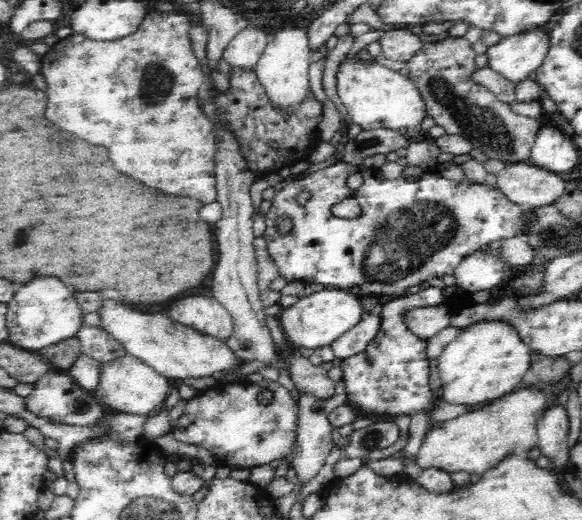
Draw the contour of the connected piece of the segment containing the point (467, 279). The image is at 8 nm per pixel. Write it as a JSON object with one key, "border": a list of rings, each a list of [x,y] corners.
{"border":[[[482,249],[465,255],[454,270],[456,285],[471,293],[496,287],[503,281],[504,273],[499,256]]]}

